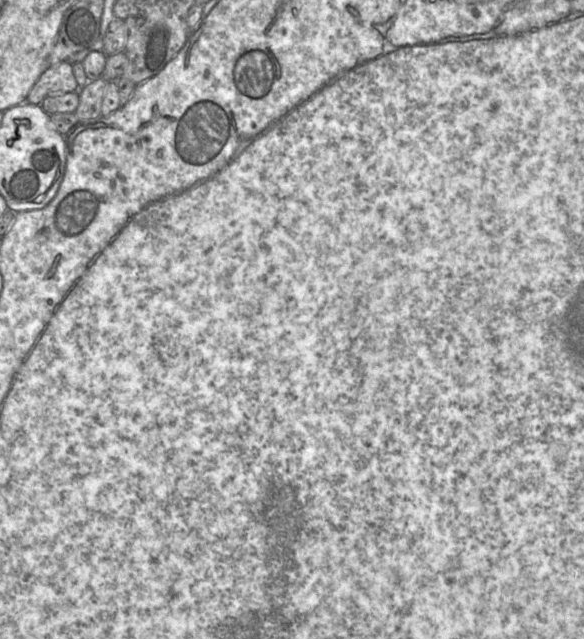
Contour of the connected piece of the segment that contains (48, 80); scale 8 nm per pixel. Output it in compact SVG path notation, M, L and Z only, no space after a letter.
M65 61L48 66L30 90L27 102L40 105L49 95L77 92L79 85L76 82L72 65Z

